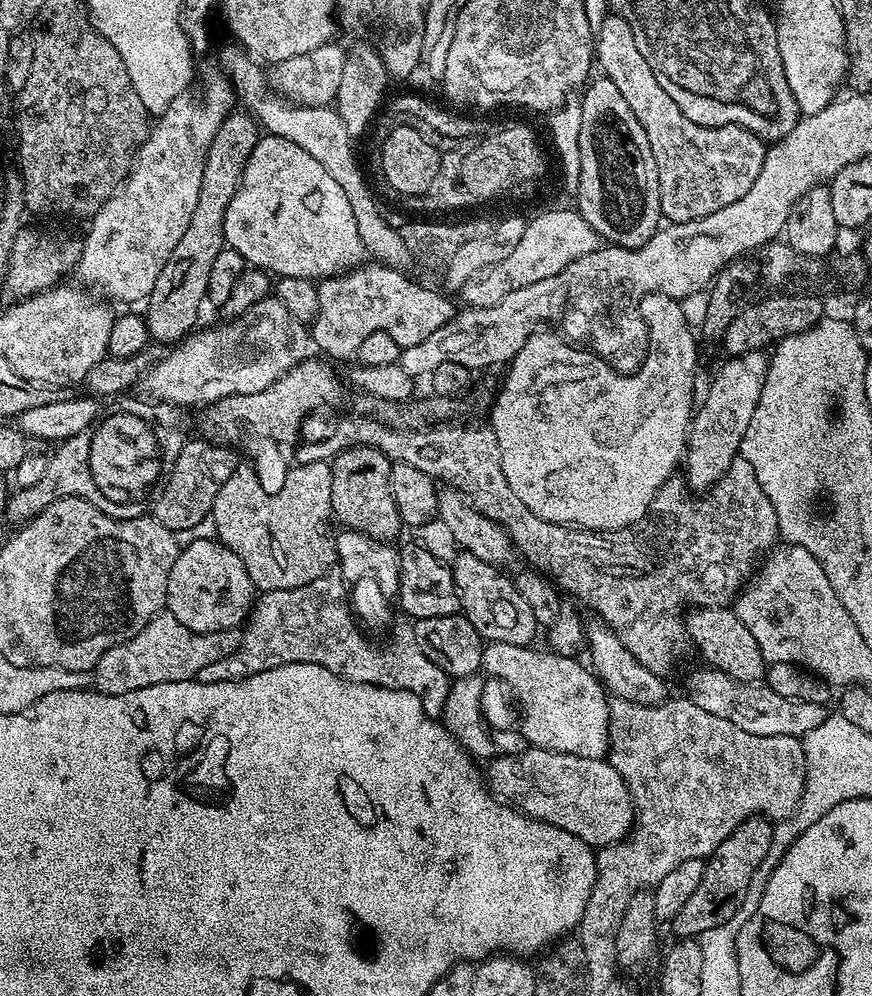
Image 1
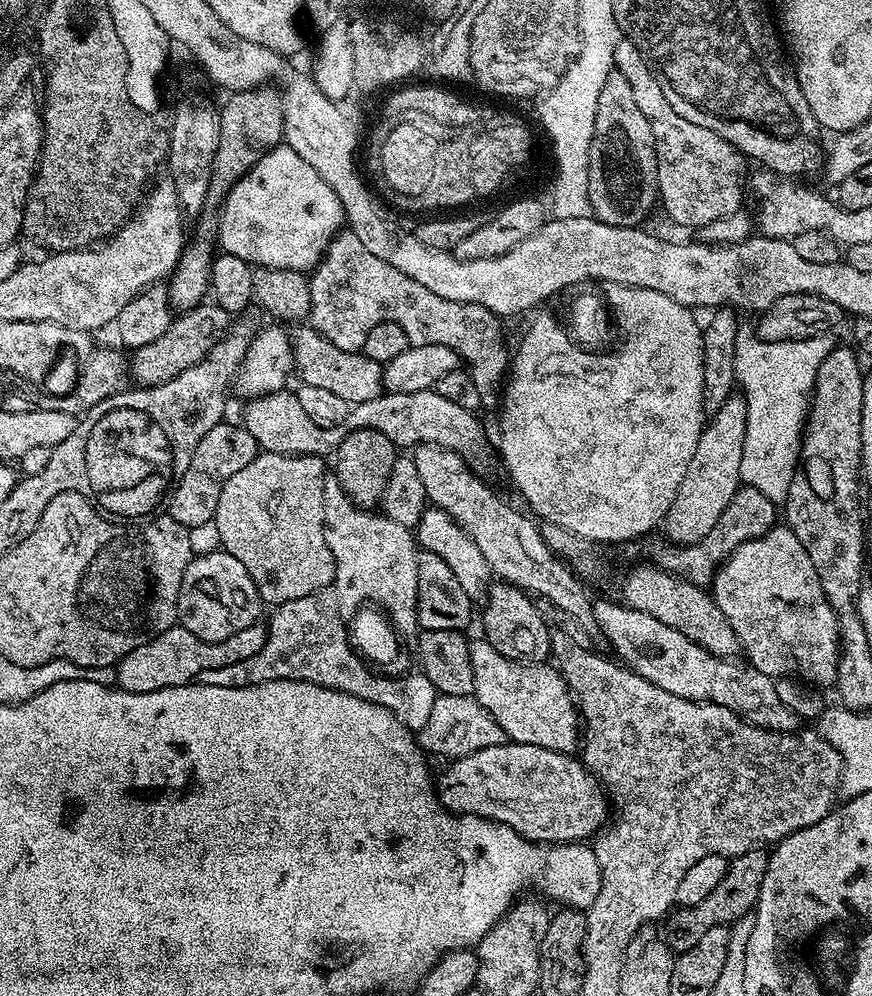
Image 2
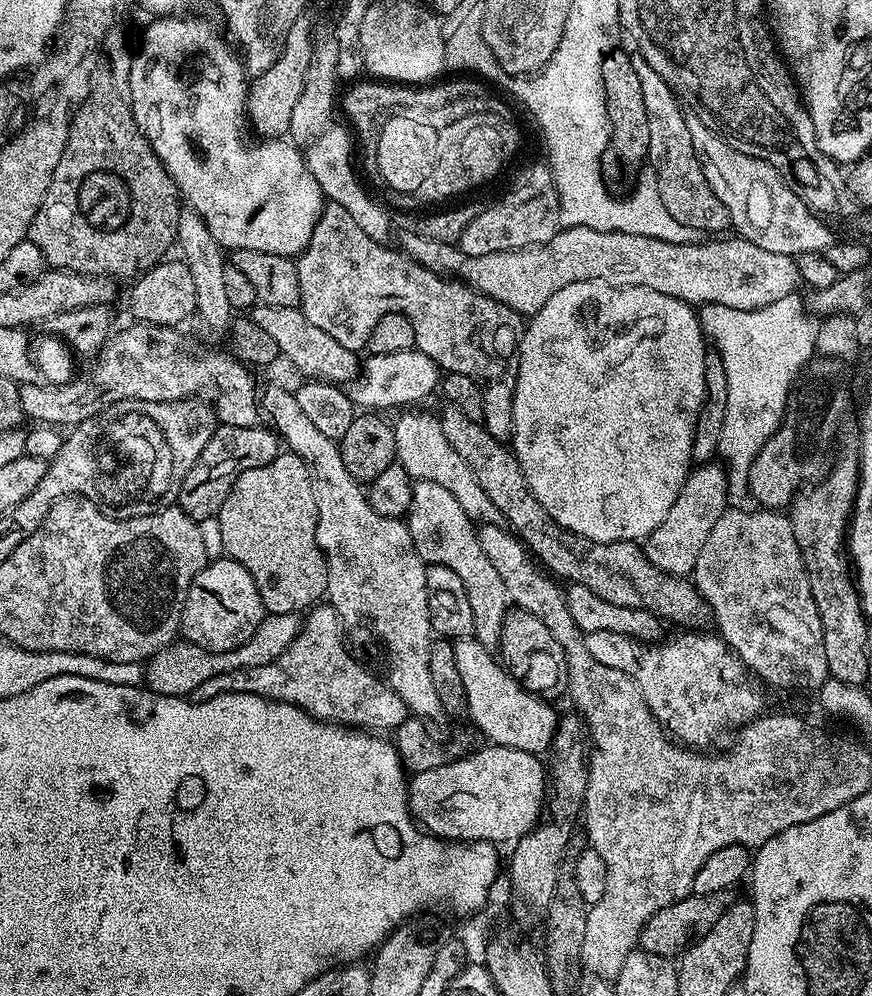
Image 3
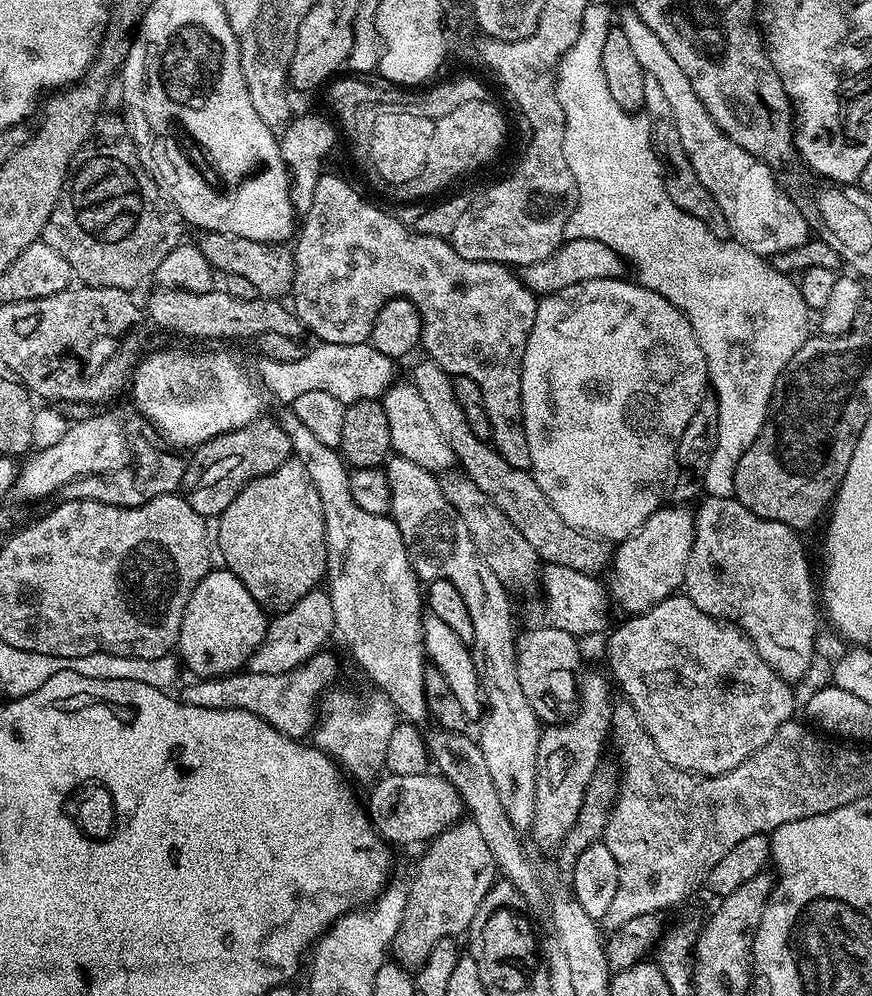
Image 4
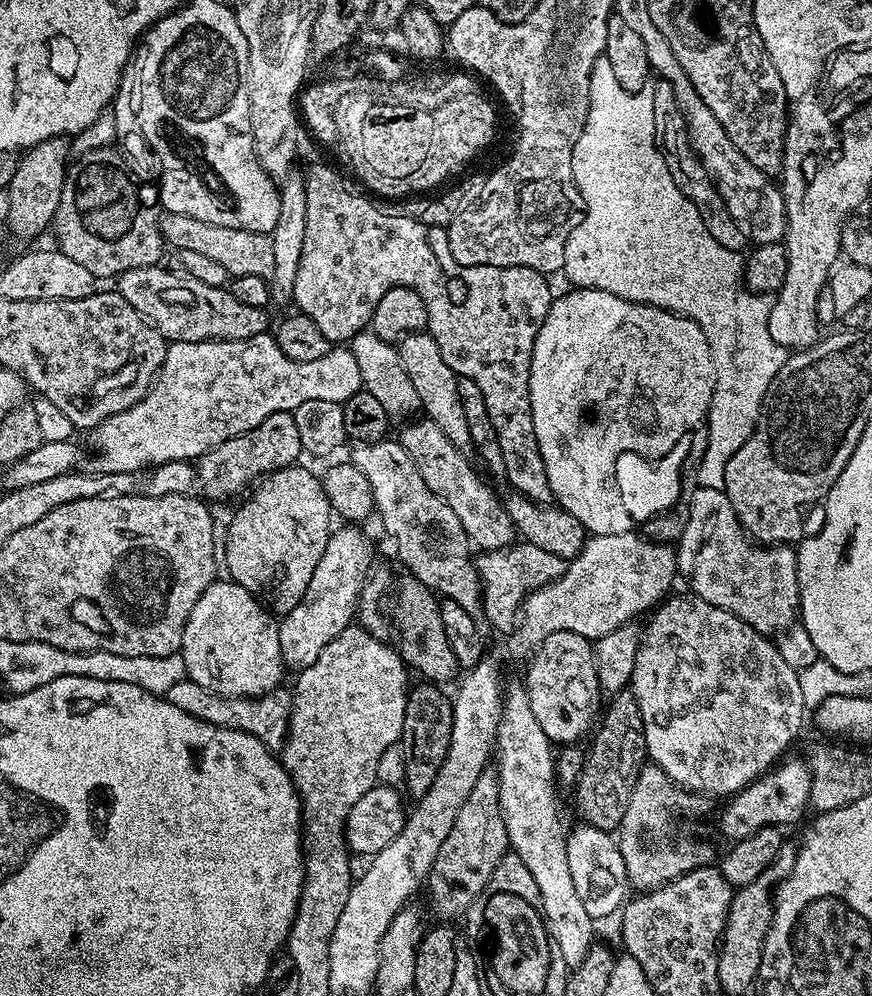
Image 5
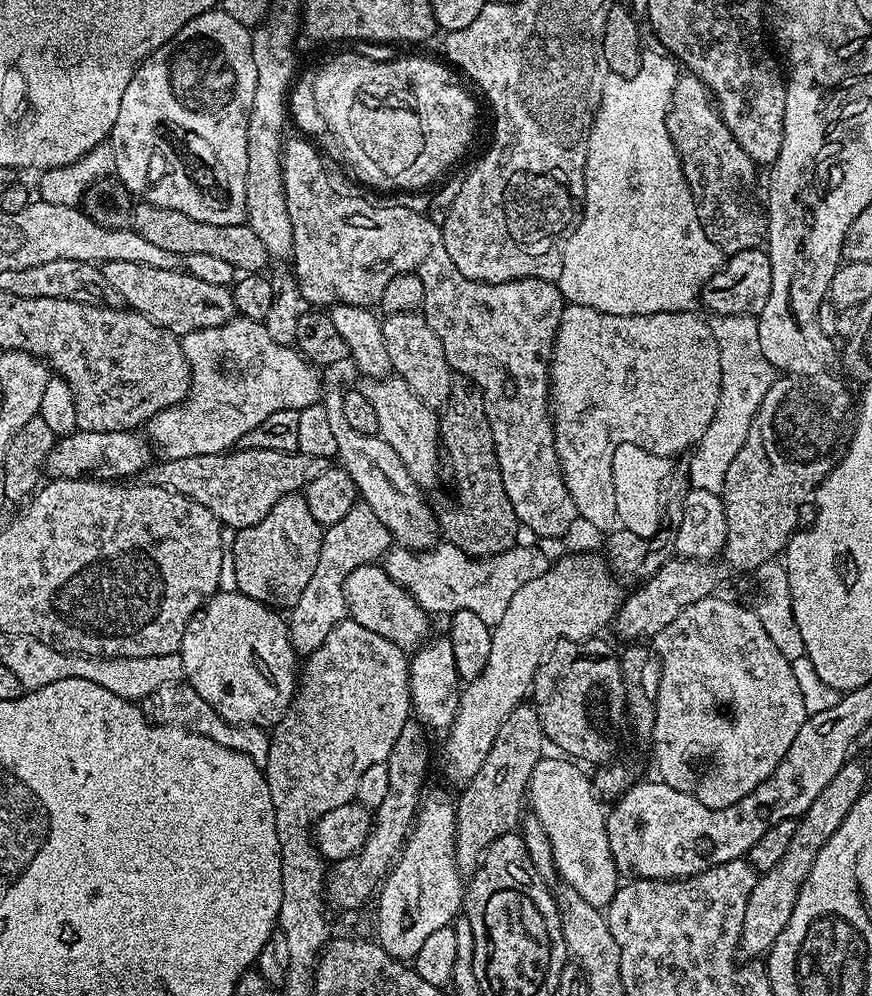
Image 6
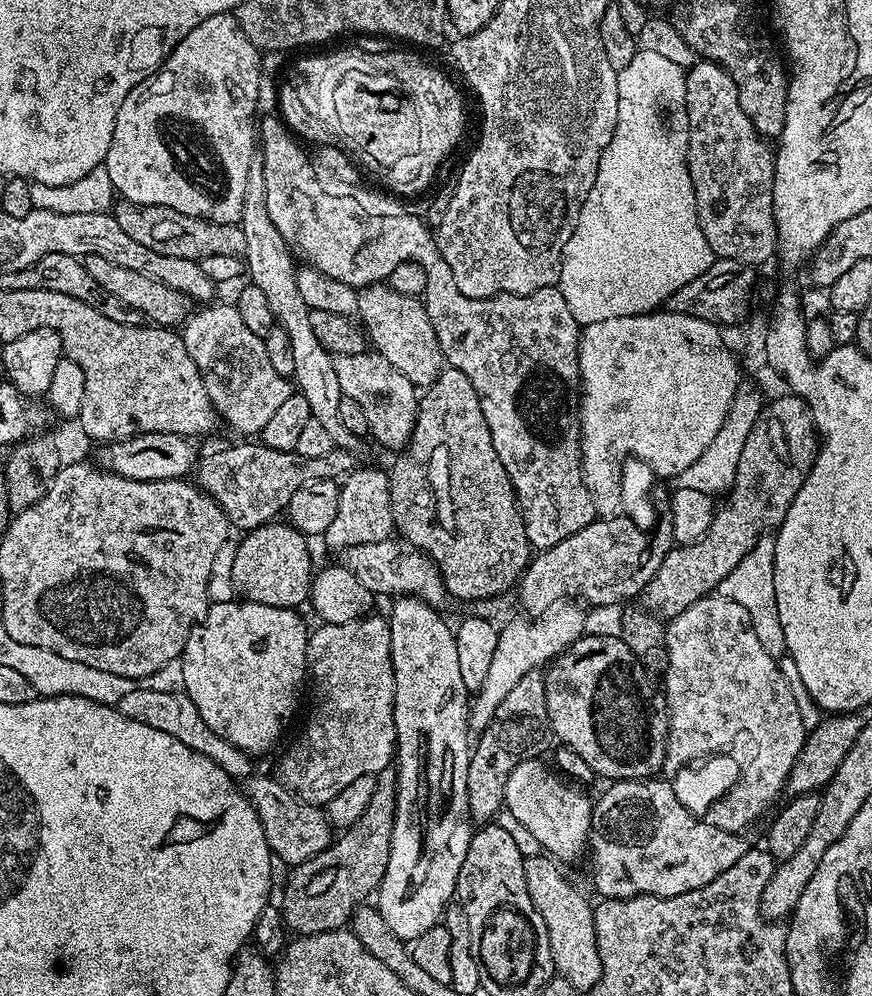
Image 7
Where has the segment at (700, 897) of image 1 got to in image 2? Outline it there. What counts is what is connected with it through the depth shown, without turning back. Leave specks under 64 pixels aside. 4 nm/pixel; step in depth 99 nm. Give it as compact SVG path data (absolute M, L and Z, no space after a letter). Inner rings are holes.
M760 846L751 848L749 852L743 852L741 856L731 857L728 862L728 873L722 878L722 882L718 882L718 886L714 886L714 890L710 890L710 894L706 894L706 898L698 902L698 906L677 907L669 911L662 920L662 925L664 924L662 939L673 953L679 954L690 950L690 946L694 946L694 942L698 942L698 938L702 938L706 930L731 925L751 913L755 909L762 878L766 874L768 858L769 853Z

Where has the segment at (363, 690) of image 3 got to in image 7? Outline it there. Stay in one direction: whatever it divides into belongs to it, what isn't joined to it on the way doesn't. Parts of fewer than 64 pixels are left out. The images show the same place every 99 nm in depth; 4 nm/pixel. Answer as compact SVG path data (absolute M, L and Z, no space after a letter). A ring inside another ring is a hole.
M137 686L130 690L120 700L118 705L120 712L126 714L126 718L134 718L134 722L142 722L142 726L154 726L154 730L162 730L162 734L170 734L170 738L178 738L178 742L186 742L190 750L198 754L206 754L218 766L226 770L234 778L247 778L253 775L253 757L238 746L226 742L226 738L218 738L210 726L206 726L206 721L202 719L202 714L198 714L198 706L188 697L188 693L181 690L178 692L163 692L162 690L150 690L147 686Z

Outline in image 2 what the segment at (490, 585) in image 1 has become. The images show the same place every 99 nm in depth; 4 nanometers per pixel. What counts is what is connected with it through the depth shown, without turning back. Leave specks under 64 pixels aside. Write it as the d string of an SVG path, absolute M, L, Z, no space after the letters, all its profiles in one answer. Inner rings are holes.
M496 582L489 587L488 595L483 601L484 632L483 635L502 654L511 660L521 662L540 662L550 652L550 624L544 621L542 613L536 609L537 601L523 588L512 584Z

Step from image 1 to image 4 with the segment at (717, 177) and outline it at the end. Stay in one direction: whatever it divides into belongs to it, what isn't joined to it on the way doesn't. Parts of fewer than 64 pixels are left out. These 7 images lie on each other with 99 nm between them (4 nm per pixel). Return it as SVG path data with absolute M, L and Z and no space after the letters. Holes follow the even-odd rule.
M645 75L644 81L646 82L646 94L644 95L643 111L655 121L654 147L670 169L665 171L664 181L670 198L674 198L674 206L678 206L686 214L694 214L694 218L698 218L698 222L705 224L719 240L729 239L728 223L726 214L722 214L722 206L718 206L718 202L714 202L710 190L706 190L706 186L702 186L702 182L698 182L698 174L692 172L692 164L688 161L688 155L682 150L682 142L678 138L676 127L672 125L670 102L666 102L666 97L662 95L662 86L658 86L657 80L650 75Z

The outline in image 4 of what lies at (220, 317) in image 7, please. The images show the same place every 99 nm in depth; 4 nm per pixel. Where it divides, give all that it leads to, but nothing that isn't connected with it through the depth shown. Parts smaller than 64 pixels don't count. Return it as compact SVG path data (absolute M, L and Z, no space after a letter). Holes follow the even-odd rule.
M323 342L315 345L317 348L305 351L302 358L298 358L298 362L274 362L267 361L264 368L264 384L277 396L280 400L291 402L302 394L309 393L310 390L322 390L329 394L334 394L346 405L353 404L359 400L375 400L383 397L384 393L392 387L397 365L386 354L378 354L378 350L372 348L371 343L363 344L326 344ZM168 352L165 356L152 356L146 360L135 369L130 392L132 388L137 410L172 444L181 444L187 450L192 450L205 440L212 440L230 430L238 430L261 415L260 407L264 400L260 397L251 374L244 369L244 364L238 357L231 356L228 352L208 352L201 360L195 360L192 356L175 356ZM104 412L101 416L90 414L85 420L69 423L66 434L56 445L33 451L23 463L19 465L11 495L20 500L38 500L42 496L52 496L55 492L57 495L58 490L64 489L69 482L81 476L108 476L116 474L112 472L122 471L128 464L128 436L114 413Z

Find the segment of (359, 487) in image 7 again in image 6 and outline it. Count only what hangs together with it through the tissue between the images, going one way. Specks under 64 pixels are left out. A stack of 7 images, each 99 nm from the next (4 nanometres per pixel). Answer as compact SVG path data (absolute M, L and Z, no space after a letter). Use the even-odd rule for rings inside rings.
M357 502L350 514L346 514L339 522L324 528L322 550L314 578L310 578L306 590L302 590L302 598L298 598L286 620L288 637L297 654L308 657L311 652L318 650L318 646L322 646L322 642L326 642L334 626L345 623L348 616L348 603L344 597L346 578L358 566L379 561L393 544L390 530L382 526L378 514L374 514L374 510L370 510L370 506L363 502Z

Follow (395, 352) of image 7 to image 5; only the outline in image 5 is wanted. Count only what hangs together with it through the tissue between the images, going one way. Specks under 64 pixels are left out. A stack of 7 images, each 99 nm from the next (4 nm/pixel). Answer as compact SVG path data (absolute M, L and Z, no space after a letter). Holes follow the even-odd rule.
M426 330L415 332L399 341L398 351L402 358L402 366L406 366L406 374L410 374L410 383L420 399L423 415L433 420L442 430L442 434L446 434L446 438L454 442L456 448L471 449L470 426L466 426L466 410L458 394L458 377L454 370L450 370L450 366L446 366L446 358L442 358L438 342L434 342L434 338Z

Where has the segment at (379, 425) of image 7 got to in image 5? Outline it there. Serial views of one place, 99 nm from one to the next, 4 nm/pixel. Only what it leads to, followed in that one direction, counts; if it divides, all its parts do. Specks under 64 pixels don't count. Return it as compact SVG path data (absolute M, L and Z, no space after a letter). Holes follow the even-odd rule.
M416 418L411 421L409 428L404 428L398 435L398 443L410 454L418 474L422 474L422 482L446 502L458 514L458 522L462 522L462 530L466 530L469 541L481 553L493 552L499 548L506 548L517 539L518 533L514 522L510 518L503 499L492 493L487 482L472 469L465 453L442 434L440 427L433 420Z

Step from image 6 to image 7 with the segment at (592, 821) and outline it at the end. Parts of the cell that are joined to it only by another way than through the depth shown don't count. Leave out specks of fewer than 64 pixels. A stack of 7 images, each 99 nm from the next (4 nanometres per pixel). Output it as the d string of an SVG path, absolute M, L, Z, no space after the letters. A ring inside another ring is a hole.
M537 758L534 760L523 760L521 764L514 766L514 770L506 782L504 808L510 814L514 814L514 818L518 818L518 822L522 822L522 826L526 826L526 830L530 830L530 834L534 834L534 838L538 838L541 849L543 849L547 855L560 862L565 862L564 860L576 860L583 852L585 855L586 849L590 844L594 800L593 797L588 797L587 794L580 789L583 787L569 782L563 775L553 771L551 767L548 769L547 766L543 764L544 762L543 759Z

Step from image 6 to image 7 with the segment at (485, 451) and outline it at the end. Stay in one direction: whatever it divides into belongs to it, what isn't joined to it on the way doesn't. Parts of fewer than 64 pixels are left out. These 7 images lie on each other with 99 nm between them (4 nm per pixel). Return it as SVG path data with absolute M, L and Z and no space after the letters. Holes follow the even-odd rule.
M446 366L438 374L434 383L429 384L423 389L422 395L418 400L416 410L416 425L412 431L412 437L408 440L406 450L399 453L400 456L393 462L392 468L388 472L388 493L392 503L392 523L395 531L403 539L408 540L424 552L440 569L440 574L444 582L444 591L449 597L456 600L492 600L499 592L504 592L508 587L515 585L520 577L524 575L524 569L530 563L530 545L526 538L526 526L520 513L520 504L516 501L516 491L506 474L506 466L502 466L502 461L494 451L494 438L490 438L490 426L486 426L486 418L482 414L482 406L470 378L462 374L462 370Z

